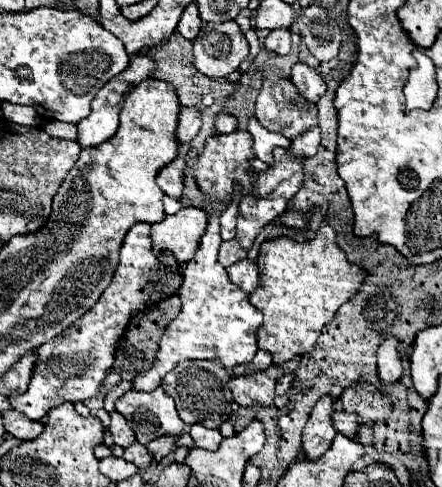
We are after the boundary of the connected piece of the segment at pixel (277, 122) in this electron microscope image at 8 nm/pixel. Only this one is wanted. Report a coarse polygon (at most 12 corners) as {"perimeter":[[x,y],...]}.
{"perimeter":[[267,69],[255,117],[295,139],[317,125],[317,107],[281,71]]}

